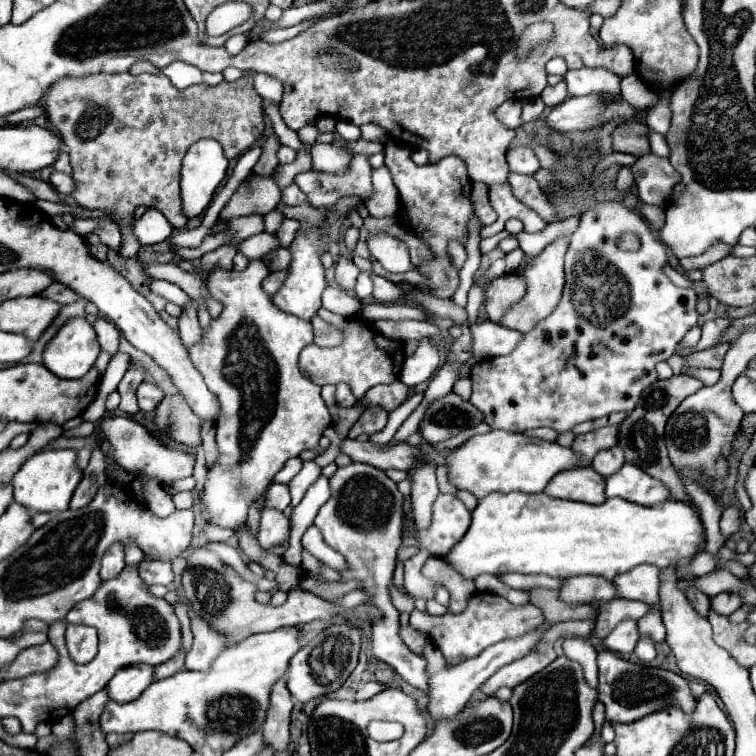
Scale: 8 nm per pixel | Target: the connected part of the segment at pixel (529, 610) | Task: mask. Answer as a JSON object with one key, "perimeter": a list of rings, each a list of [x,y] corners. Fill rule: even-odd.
{"perimeter":[[[475,592],[467,604],[467,608],[461,614],[447,612],[443,616],[431,616],[427,612],[413,610],[409,624],[413,628],[425,632],[429,636],[429,640],[433,642],[433,646],[439,648],[447,660],[459,662],[463,658],[473,658],[473,656],[481,654],[487,646],[491,646],[495,642],[523,636],[525,632],[531,632],[533,628],[537,628],[543,620],[545,620],[543,612],[533,604],[513,606],[503,596],[497,596],[491,592]]]}

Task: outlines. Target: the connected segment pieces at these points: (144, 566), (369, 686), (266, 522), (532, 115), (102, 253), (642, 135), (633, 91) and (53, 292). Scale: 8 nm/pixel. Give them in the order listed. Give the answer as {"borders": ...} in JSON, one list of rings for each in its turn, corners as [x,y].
{"borders":[[[[143,560],[139,564],[139,576],[145,580],[145,584],[171,584],[173,582],[173,568],[171,562],[161,560]]],[[[367,682],[367,684],[363,684],[363,688],[357,692],[357,700],[367,700],[367,698],[371,698],[373,694],[379,694],[381,690],[385,690],[385,686],[383,686],[383,684]]],[[[265,508],[261,512],[261,524],[259,524],[259,534],[257,534],[261,548],[269,550],[281,544],[287,538],[287,532],[289,532],[289,520],[285,518],[283,512],[275,508]]],[[[533,98],[533,100],[525,100],[523,102],[523,114],[521,114],[521,120],[523,124],[529,124],[529,122],[535,122],[541,118],[545,110],[545,104],[541,98]]],[[[87,234],[85,236],[85,244],[87,244],[87,250],[93,258],[99,258],[101,262],[107,262],[107,246],[99,240],[99,236],[95,234]]],[[[623,122],[613,132],[613,148],[615,152],[627,152],[633,156],[645,156],[651,152],[649,148],[649,126],[641,122]]],[[[635,74],[625,76],[621,82],[623,82],[623,84],[621,84],[621,88],[623,88],[621,98],[625,98],[625,100],[627,100],[629,104],[633,104],[637,110],[643,110],[645,106],[651,106],[653,102],[659,102],[659,96],[653,94],[651,90],[647,90],[645,84],[643,84]]],[[[53,282],[41,296],[47,296],[59,304],[71,304],[71,302],[77,302],[81,298],[67,284],[61,284],[61,282]]]]}

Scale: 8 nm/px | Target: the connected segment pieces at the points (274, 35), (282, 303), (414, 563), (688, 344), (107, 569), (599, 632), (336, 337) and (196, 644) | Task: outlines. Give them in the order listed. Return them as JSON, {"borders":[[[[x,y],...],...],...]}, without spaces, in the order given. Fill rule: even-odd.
{"borders":[[[[313,18],[313,20],[305,20],[305,22],[301,22],[301,24],[297,24],[297,26],[291,26],[291,28],[269,28],[269,30],[265,30],[263,34],[261,34],[261,40],[265,40],[265,42],[283,42],[283,40],[289,40],[289,38],[293,38],[293,36],[297,36],[299,32],[303,32],[305,28],[309,28],[315,20],[319,20],[319,18]]],[[[313,228],[313,232],[309,232],[309,236],[297,236],[293,240],[293,244],[289,246],[291,256],[293,256],[293,260],[289,264],[289,278],[285,280],[281,290],[273,296],[273,304],[279,310],[283,310],[287,314],[293,314],[293,316],[297,316],[301,320],[307,320],[307,322],[321,308],[321,294],[323,294],[325,286],[327,286],[325,274],[323,274],[323,266],[321,266],[321,254],[323,254],[321,248],[327,244],[327,240],[325,238],[321,240],[317,236],[317,230],[319,228]]],[[[421,550],[421,552],[415,554],[413,558],[405,560],[405,588],[407,588],[407,592],[413,594],[415,598],[423,596],[423,598],[431,600],[437,584],[421,574],[421,566],[425,564],[427,558],[429,558],[429,554],[427,554],[425,550]]],[[[695,326],[695,328],[691,328],[691,330],[683,336],[683,340],[679,342],[679,346],[681,346],[681,348],[693,348],[699,338],[701,338],[701,328]]],[[[113,544],[105,556],[103,556],[103,564],[101,564],[101,580],[109,580],[113,576],[117,576],[123,568],[125,568],[125,560],[123,560],[123,546],[121,544]]],[[[611,600],[611,602],[597,601],[594,606],[599,609],[599,618],[595,624],[593,634],[599,638],[607,638],[611,630],[617,626],[619,620],[625,616],[633,620],[641,620],[651,612],[651,606],[645,602],[633,602],[633,600]]],[[[315,316],[311,320],[313,324],[313,332],[315,332],[315,344],[317,346],[339,346],[343,342],[343,332],[331,324],[327,324],[325,320],[321,320],[319,316]]],[[[199,616],[191,618],[191,630],[193,630],[193,646],[185,656],[185,668],[187,670],[203,670],[207,668],[225,648],[225,640],[209,628],[205,620]]]]}

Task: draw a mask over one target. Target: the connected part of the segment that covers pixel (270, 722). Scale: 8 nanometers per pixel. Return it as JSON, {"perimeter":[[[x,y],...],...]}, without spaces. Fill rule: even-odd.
{"perimeter":[[[279,680],[273,686],[271,706],[269,706],[269,712],[267,712],[267,720],[263,724],[263,736],[265,736],[267,748],[275,754],[285,752],[291,744],[291,738],[289,738],[291,708],[293,708],[293,698],[287,690],[285,680]]]}

